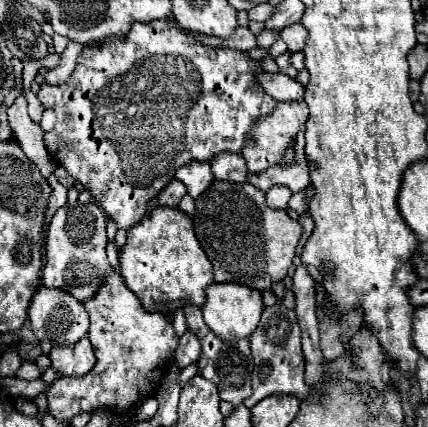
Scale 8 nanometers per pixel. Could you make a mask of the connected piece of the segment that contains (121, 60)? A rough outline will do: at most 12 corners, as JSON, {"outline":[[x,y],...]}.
{"outline":[[172,16],[40,84],[48,154],[116,222],[276,100]]}

